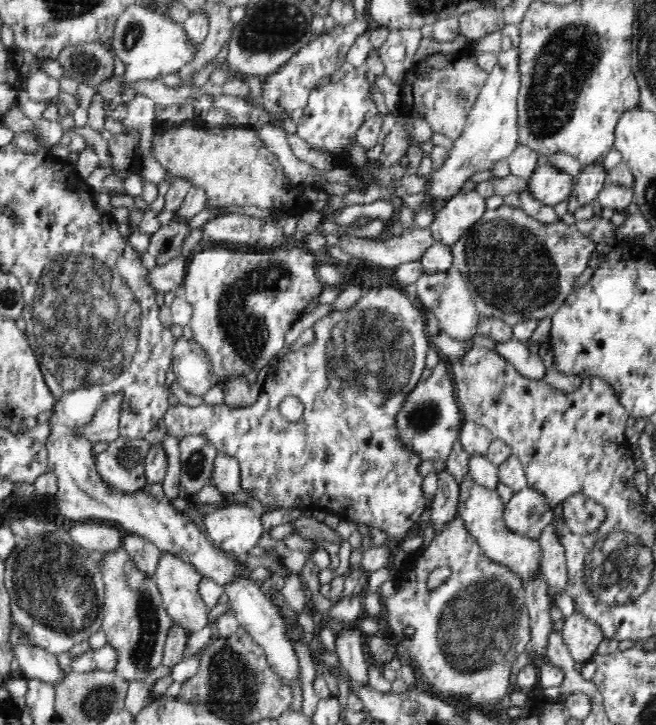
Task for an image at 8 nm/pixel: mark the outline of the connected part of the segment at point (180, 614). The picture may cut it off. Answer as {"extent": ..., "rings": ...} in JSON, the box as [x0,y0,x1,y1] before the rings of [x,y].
{"extent":[155,549,210,634],"rings":[[[170,549],[159,550],[155,582],[158,589],[160,589],[160,595],[163,597],[164,609],[170,614],[173,625],[188,629],[190,634],[203,629],[209,624],[208,614],[210,610],[205,606],[199,592],[199,584],[202,578],[199,571],[190,561],[183,560],[182,557],[171,552]]]}

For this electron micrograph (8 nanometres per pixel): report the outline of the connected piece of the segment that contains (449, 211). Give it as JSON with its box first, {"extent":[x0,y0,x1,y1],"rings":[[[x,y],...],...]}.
{"extent":[430,191,487,248],"rings":[[[475,191],[456,194],[440,212],[430,226],[436,243],[450,248],[474,226],[487,209],[485,198]]]}

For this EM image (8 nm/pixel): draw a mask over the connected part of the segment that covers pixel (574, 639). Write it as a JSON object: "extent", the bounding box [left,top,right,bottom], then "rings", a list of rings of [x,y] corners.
{"extent":[561,611,605,666],"rings":[[[577,611],[564,621],[561,634],[572,659],[579,666],[591,661],[605,638],[601,629]]]}

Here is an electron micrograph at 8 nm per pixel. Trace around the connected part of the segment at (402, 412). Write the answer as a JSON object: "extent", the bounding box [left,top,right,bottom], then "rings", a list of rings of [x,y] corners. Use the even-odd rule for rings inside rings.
{"extent":[393,362,464,461],"rings":[[[442,362],[436,366],[436,372],[430,380],[420,380],[419,384],[405,395],[401,408],[393,417],[395,438],[405,452],[418,455],[422,461],[447,460],[464,421],[455,395],[456,388],[450,368],[446,368],[446,364]]]}

